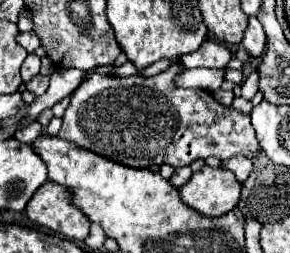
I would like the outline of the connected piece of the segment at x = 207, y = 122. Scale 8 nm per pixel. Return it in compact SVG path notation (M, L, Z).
M172 61L172 65L154 75L154 77L116 77L116 75L90 75L86 81L78 85L78 89L70 95L70 105L62 117L62 129L58 137L74 141L76 145L90 149L98 155L104 155L116 163L128 167L150 167L150 165L172 165L172 167L186 167L196 159L220 157L220 161L228 161L236 155L248 157L254 161L260 155L260 143L250 123L250 115L236 111L232 107L220 105L212 93L204 89L184 89L176 85L176 75L182 73L180 61Z

